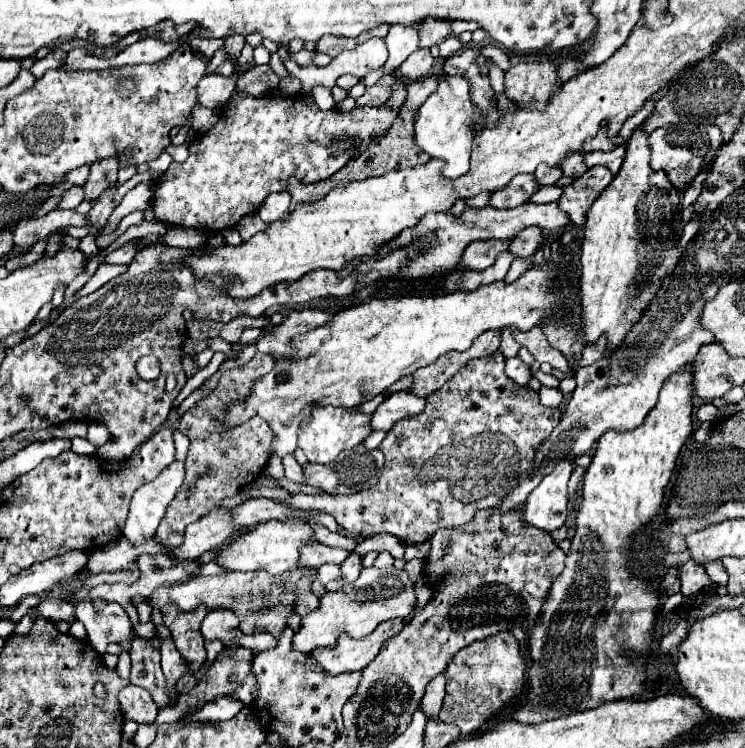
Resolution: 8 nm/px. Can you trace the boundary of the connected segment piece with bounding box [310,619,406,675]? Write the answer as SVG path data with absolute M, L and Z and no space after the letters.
M392 619L378 625L366 637L352 639L348 635L342 635L334 649L318 649L310 655L310 659L320 663L330 675L338 675L344 671L360 671L378 655L378 651L388 639L400 633L404 625L404 619Z

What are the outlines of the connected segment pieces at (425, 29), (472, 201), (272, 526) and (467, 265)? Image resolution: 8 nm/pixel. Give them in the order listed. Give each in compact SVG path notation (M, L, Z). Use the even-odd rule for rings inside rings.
M426 19L426 23L418 23L418 31L420 31L420 47L432 47L438 45L434 43L436 37L440 37L440 33L444 37L448 37L452 33L450 21L442 21L442 19Z
M482 191L482 193L478 193L478 195L474 195L474 197L470 197L470 199L466 199L464 203L468 205L468 207L486 207L486 205L490 205L490 197L492 197L492 191Z
M266 521L260 525L254 525L252 529L244 531L236 539L232 539L228 545L224 545L218 551L218 557L214 559L222 569L228 571L268 571L270 575L282 575L290 569L298 567L300 559L300 547L306 541L316 541L312 535L312 529L302 521Z
M486 239L486 241L472 241L464 255L462 255L462 263L460 263L460 271L470 269L470 271L482 271L490 265L494 265L496 257L504 251L508 251L512 239Z

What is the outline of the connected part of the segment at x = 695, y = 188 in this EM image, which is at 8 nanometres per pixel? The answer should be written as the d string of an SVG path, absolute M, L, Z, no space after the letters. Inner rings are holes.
M702 171L702 175L698 175L698 177L694 179L694 183L690 183L690 187L684 191L684 195L682 195L682 203L680 203L680 207L682 207L682 209L686 209L688 205L692 205L692 203L698 199L698 195L700 195L700 191L702 191L702 185L704 185L706 175L708 175L708 171Z

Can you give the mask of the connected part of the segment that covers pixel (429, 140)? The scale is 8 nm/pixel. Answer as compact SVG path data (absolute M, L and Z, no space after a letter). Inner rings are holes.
M442 77L438 89L422 103L416 129L416 143L436 159L444 161L442 173L446 177L462 177L468 173L471 164L472 141L484 125L482 113L472 105L468 81L462 77Z

